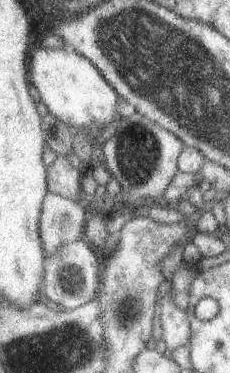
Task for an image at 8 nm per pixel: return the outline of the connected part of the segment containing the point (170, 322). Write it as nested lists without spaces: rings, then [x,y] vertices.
[[[169,291],[160,300],[159,320],[161,342],[171,353],[177,347],[186,346],[190,339],[188,311],[180,310],[173,304],[173,292]]]

